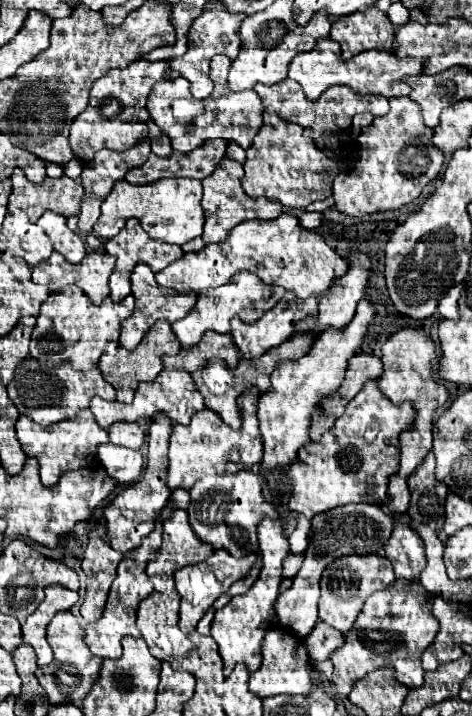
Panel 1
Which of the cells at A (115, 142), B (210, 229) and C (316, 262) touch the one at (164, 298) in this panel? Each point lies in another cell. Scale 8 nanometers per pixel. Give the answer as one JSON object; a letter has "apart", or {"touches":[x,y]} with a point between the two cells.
{"A":"apart","B":"apart","C":{"touches":[171,287]}}

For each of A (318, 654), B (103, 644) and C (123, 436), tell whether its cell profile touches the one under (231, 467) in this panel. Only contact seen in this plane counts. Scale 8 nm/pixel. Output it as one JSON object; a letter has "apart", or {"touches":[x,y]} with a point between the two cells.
{"A":"apart","B":{"touches":[181,487]},"C":"apart"}

